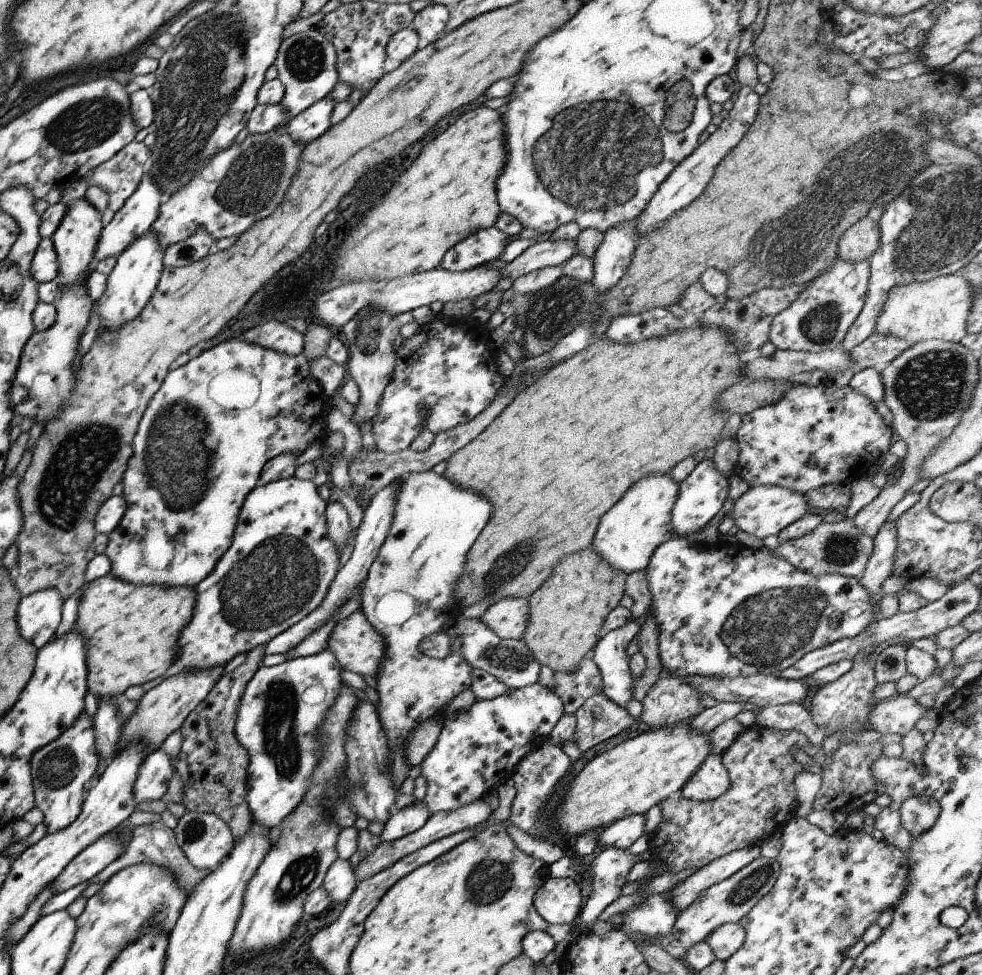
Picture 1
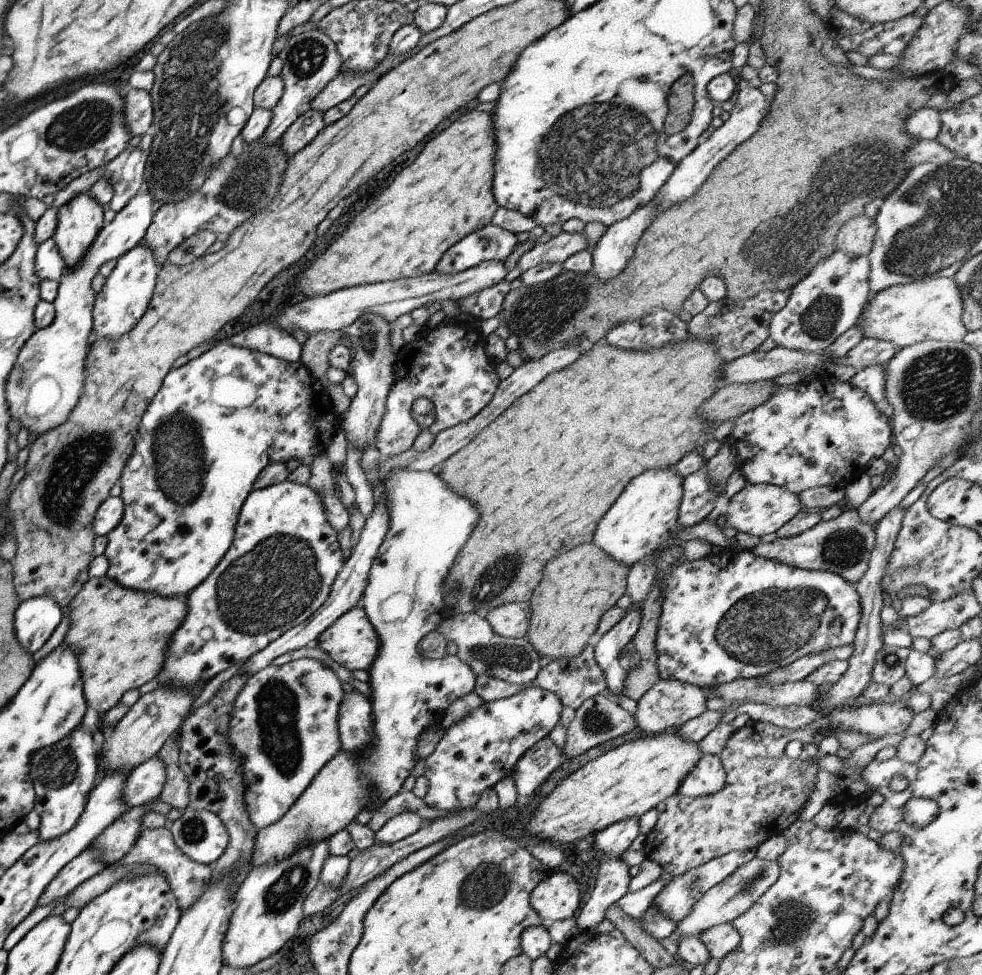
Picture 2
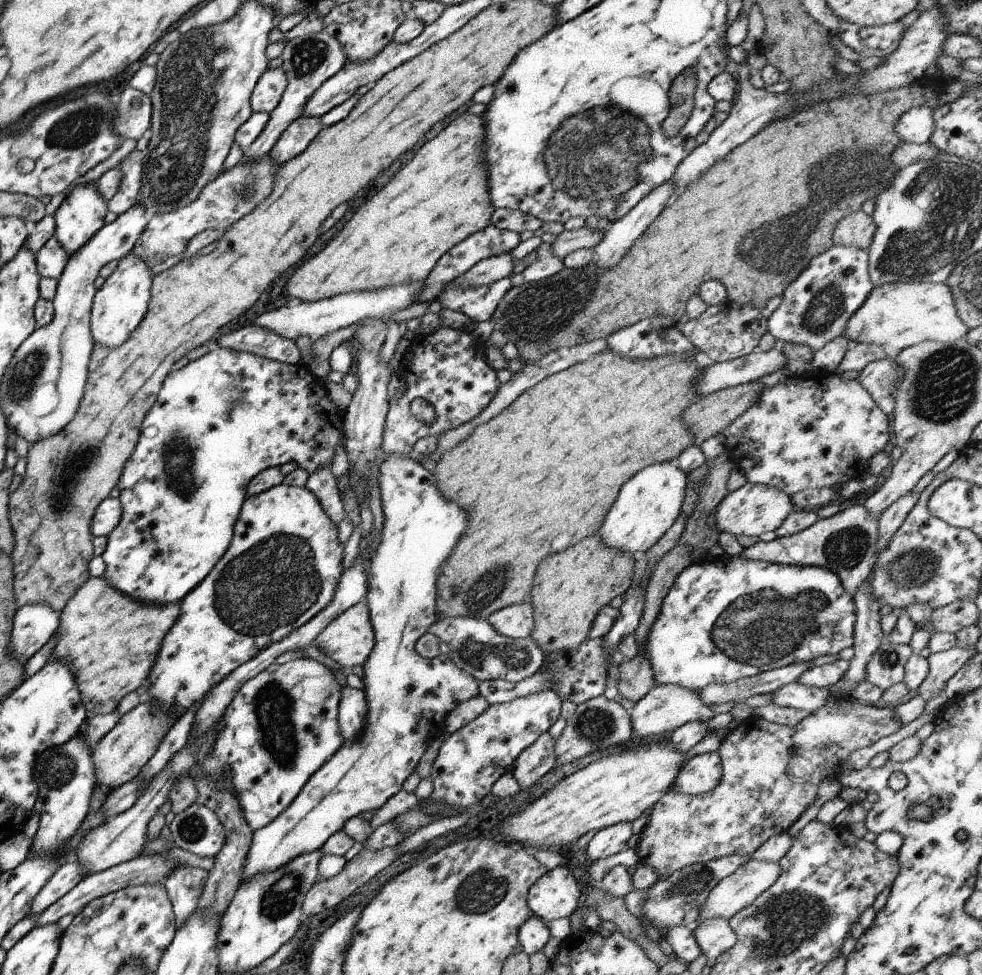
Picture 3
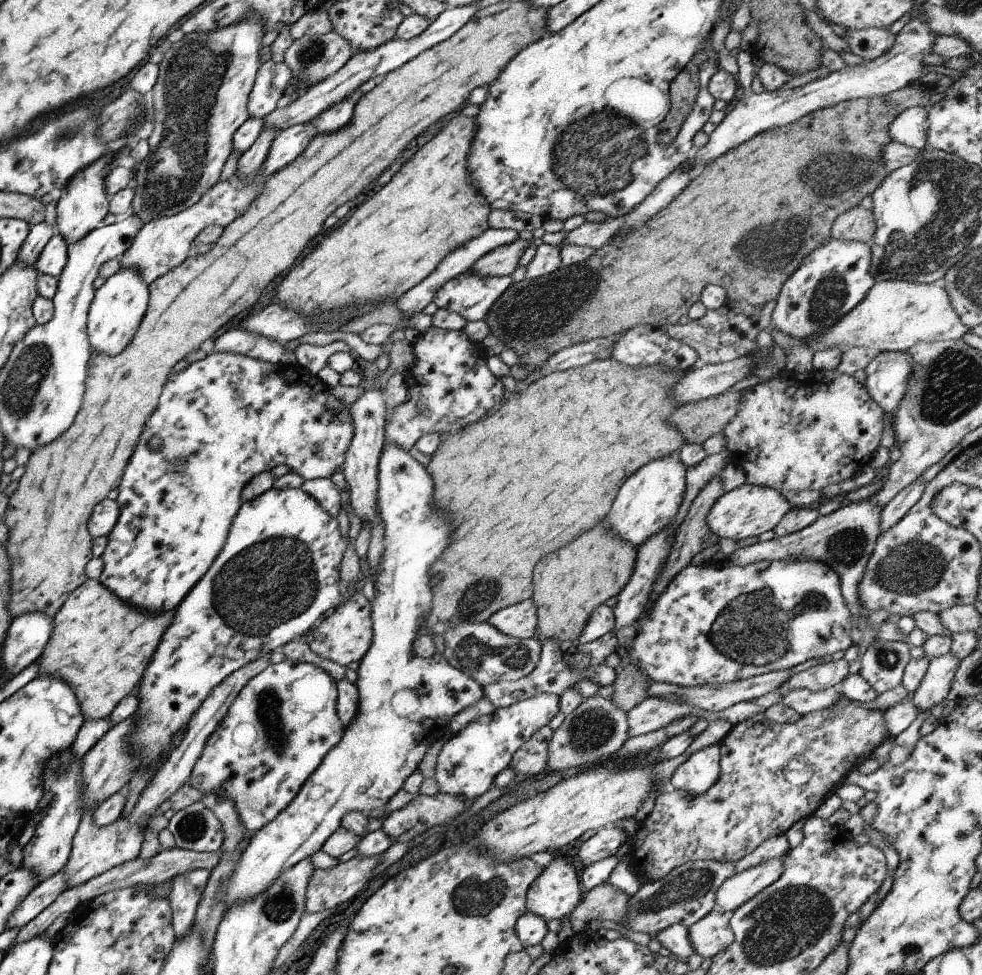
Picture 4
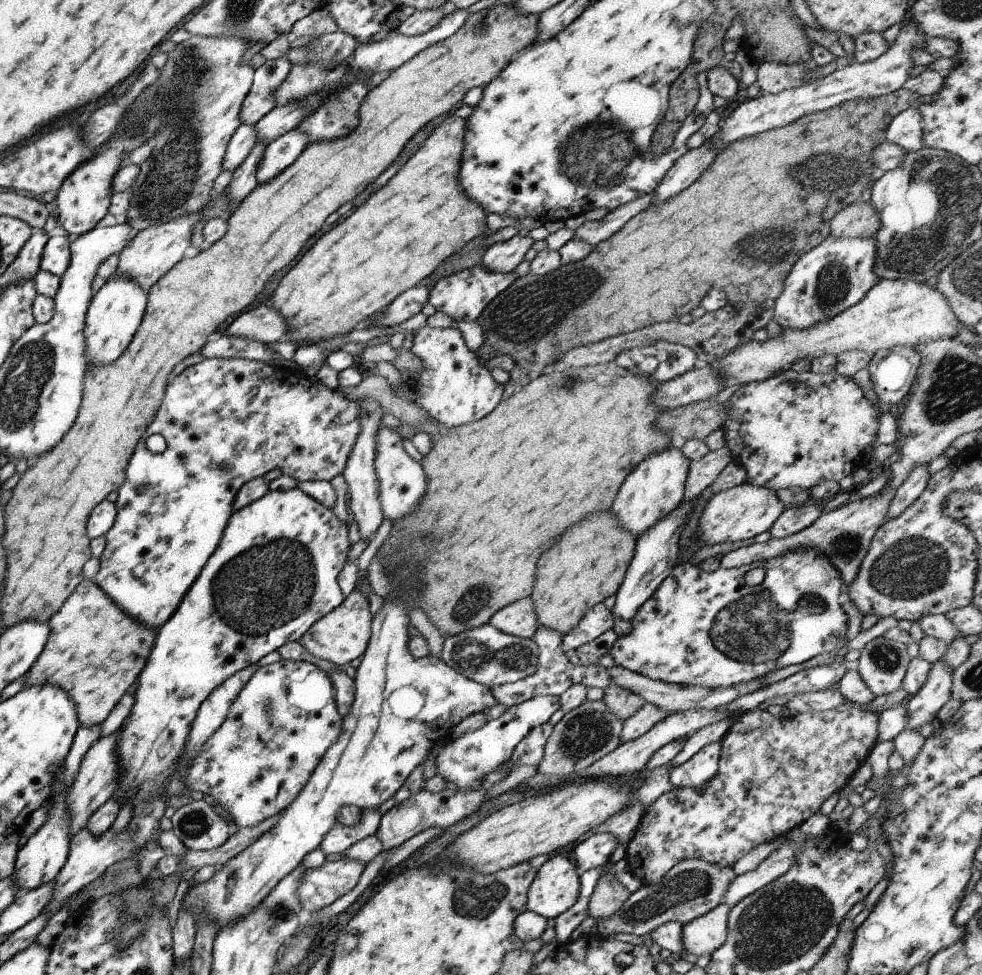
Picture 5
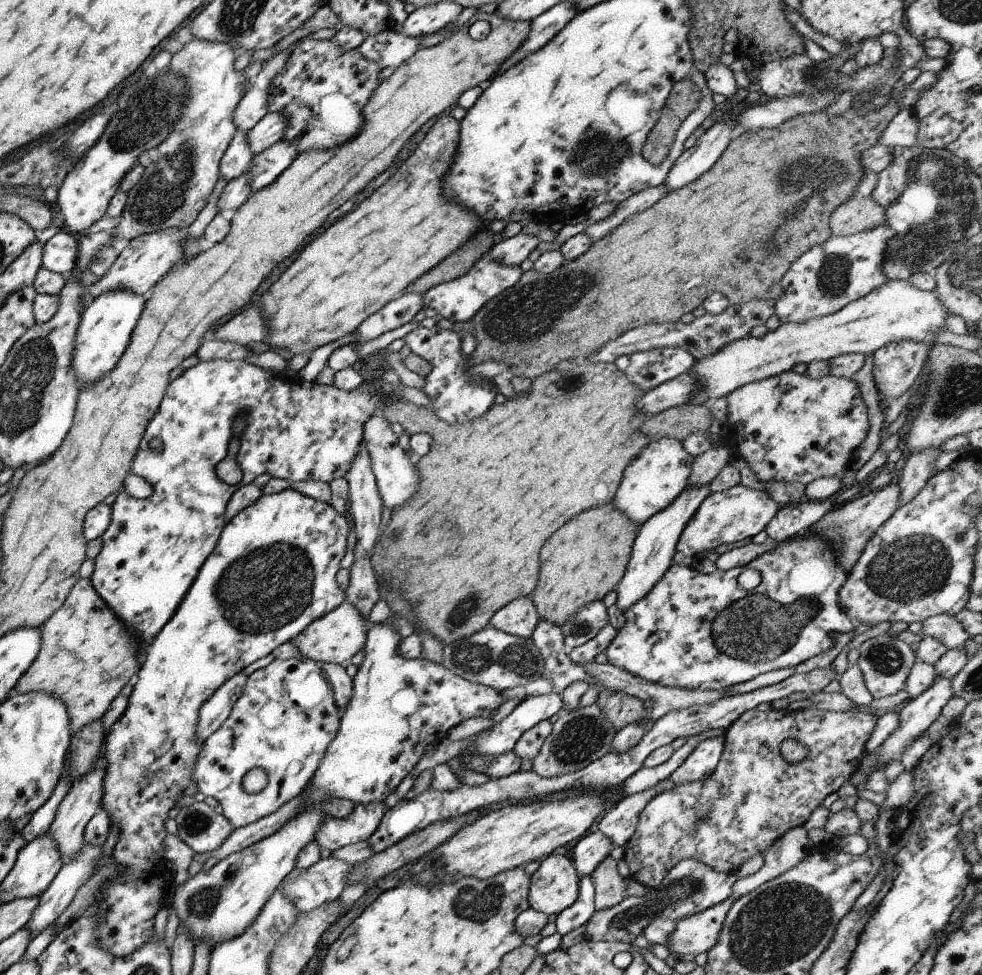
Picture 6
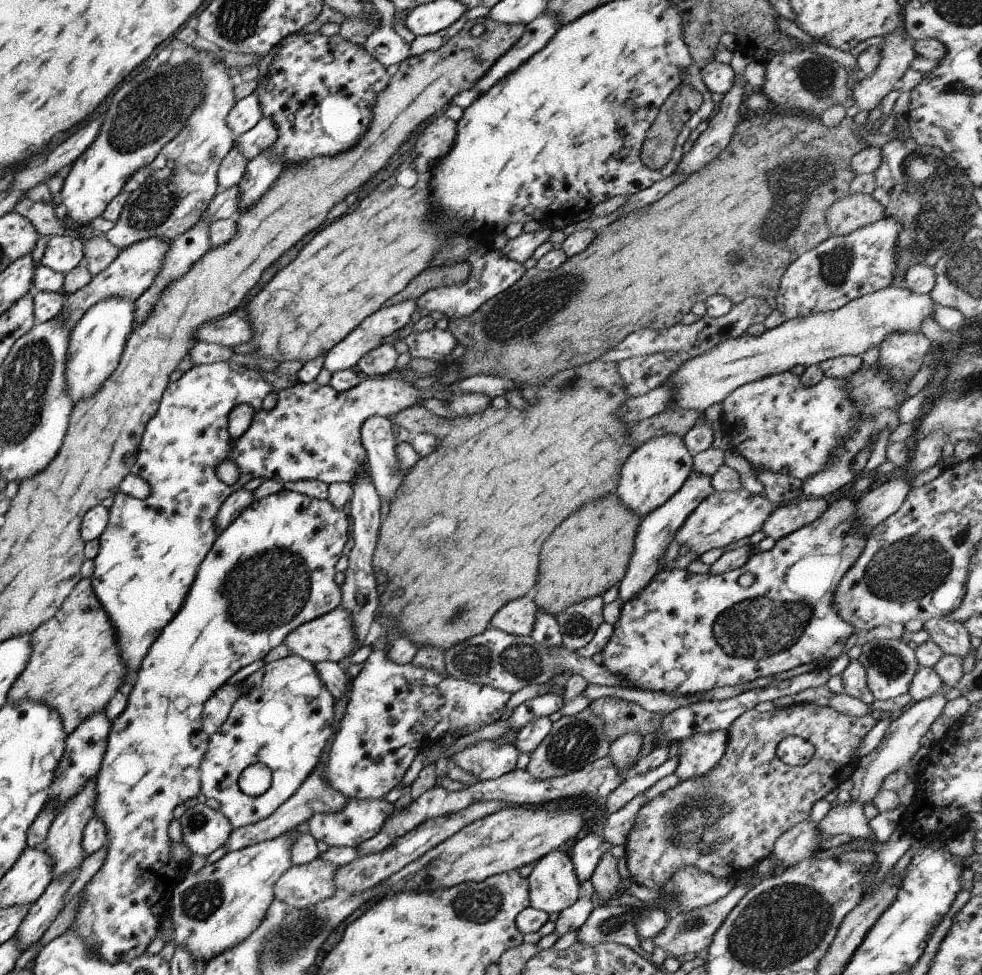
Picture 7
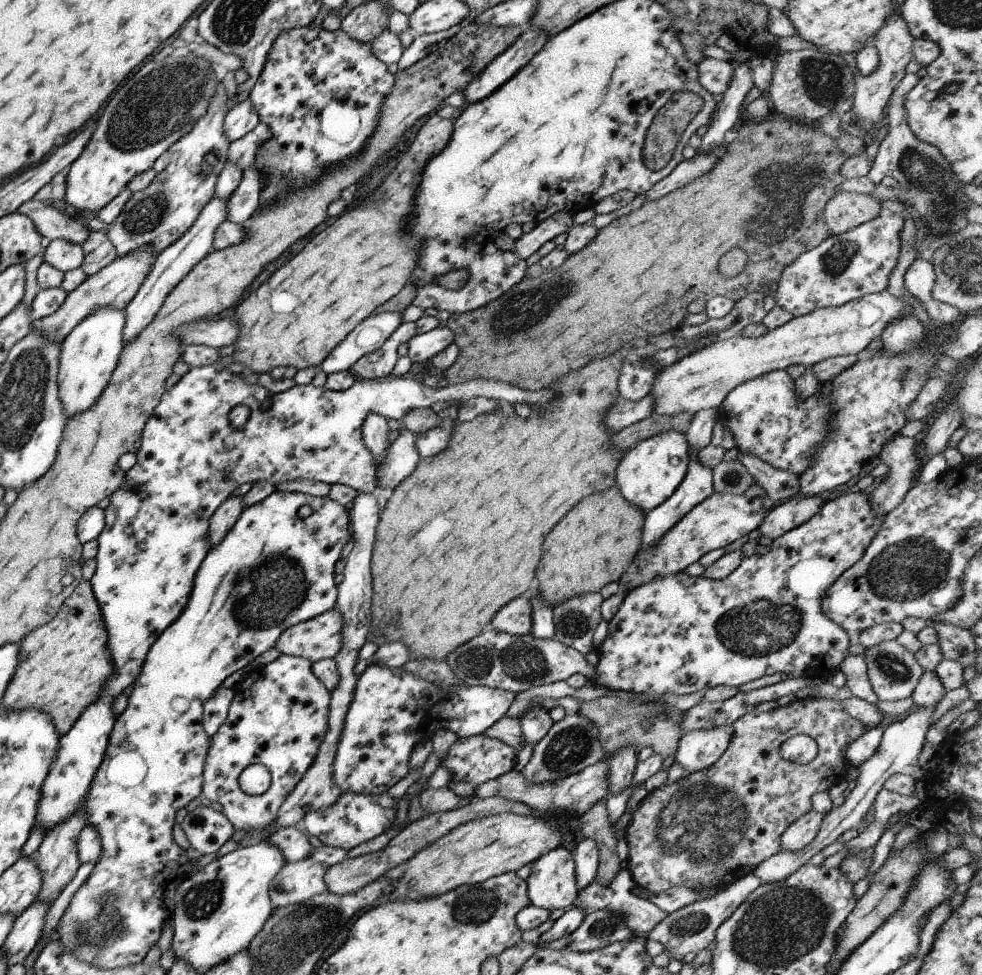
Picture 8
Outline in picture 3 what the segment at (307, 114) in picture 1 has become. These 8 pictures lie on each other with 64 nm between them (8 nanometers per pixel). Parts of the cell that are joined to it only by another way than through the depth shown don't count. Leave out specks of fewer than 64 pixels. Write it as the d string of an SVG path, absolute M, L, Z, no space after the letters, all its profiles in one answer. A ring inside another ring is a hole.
M299 116L279 135L273 148L268 152L268 157L281 166L305 150L321 129L318 117Z

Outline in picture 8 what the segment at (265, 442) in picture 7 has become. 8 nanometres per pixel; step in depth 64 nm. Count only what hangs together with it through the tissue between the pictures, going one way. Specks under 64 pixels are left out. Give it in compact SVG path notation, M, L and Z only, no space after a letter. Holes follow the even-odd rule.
M219 362L191 368L173 386L167 388L156 408L153 408L153 414L145 422L138 450L135 452L137 460L125 472L124 482L127 484L123 488L117 488L117 491L107 498L109 504L103 510L105 526L96 539L98 546L94 558L95 569L88 582L107 630L107 652L113 662L113 674L103 684L101 696L77 716L75 724L67 734L59 737L57 758L53 758L49 766L49 774L41 784L41 794L37 802L34 824L41 830L47 831L59 822L65 822L73 814L73 810L77 810L81 800L86 798L93 776L102 762L114 724L111 703L125 688L133 685L153 642L157 641L161 632L176 620L185 608L197 568L211 548L207 538L209 518L236 488L243 483L252 484L259 481L276 486L289 480L311 479L329 486L343 484L356 492L376 493L375 465L369 450L363 446L360 434L361 424L369 414L400 420L409 410L428 408L435 402L467 402L483 397L505 400L509 404L521 402L527 406L543 406L549 404L555 396L555 392L551 390L523 392L513 386L501 384L499 380L475 378L460 384L432 389L423 386L417 378L389 375L378 380L358 379L349 389L341 392L307 384L295 385L285 392L272 394L257 384L258 382L245 383L246 374L244 371L233 375L227 372L227 366L222 367ZM263 400L269 402L265 410L261 408ZM237 405L249 408L249 418L241 430L231 430L227 416Z

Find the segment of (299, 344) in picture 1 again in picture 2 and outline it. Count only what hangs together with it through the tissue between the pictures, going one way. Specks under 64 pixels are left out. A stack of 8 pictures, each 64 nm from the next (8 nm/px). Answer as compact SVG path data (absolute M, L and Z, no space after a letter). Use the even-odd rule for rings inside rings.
M263 323L241 330L239 334L223 340L235 347L257 351L264 355L294 363L300 360L302 346L291 334L276 329L273 324Z

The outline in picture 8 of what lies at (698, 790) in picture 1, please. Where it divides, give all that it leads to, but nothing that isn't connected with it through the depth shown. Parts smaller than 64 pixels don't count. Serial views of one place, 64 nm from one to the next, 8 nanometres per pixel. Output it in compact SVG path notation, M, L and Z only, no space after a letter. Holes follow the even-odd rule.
M731 725L709 730L689 730L677 740L674 762L687 774L709 768L717 762L731 742L731 734Z

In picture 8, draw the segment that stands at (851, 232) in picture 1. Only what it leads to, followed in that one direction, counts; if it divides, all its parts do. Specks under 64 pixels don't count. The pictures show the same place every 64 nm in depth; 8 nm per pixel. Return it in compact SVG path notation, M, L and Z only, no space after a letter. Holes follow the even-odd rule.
M840 190L825 204L823 217L830 235L839 235L877 218L882 208L872 194Z

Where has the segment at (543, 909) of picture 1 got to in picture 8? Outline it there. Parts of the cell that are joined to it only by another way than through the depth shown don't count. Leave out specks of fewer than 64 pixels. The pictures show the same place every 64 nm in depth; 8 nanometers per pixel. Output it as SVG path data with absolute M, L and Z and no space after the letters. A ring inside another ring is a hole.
M559 845L537 858L525 883L530 905L549 912L567 908L579 892L571 853Z

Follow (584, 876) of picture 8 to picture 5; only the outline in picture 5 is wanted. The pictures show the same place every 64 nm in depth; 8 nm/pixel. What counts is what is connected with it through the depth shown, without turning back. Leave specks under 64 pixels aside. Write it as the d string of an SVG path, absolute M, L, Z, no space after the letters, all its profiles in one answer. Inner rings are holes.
M608 833L591 834L587 840L579 842L573 850L577 872L586 872L607 864L617 845L617 840Z

